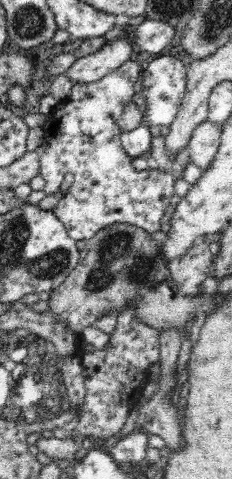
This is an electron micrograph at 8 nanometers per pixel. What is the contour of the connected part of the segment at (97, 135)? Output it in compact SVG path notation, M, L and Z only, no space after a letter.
M136 57L122 63L95 83L74 84L70 99L57 103L42 126L43 154L39 156L42 177L72 172L74 182L53 211L76 241L88 241L99 229L110 224L128 224L147 232L160 229L164 211L174 195L174 175L168 169L137 171L130 166L131 157L122 148L119 117L138 90L141 81Z

